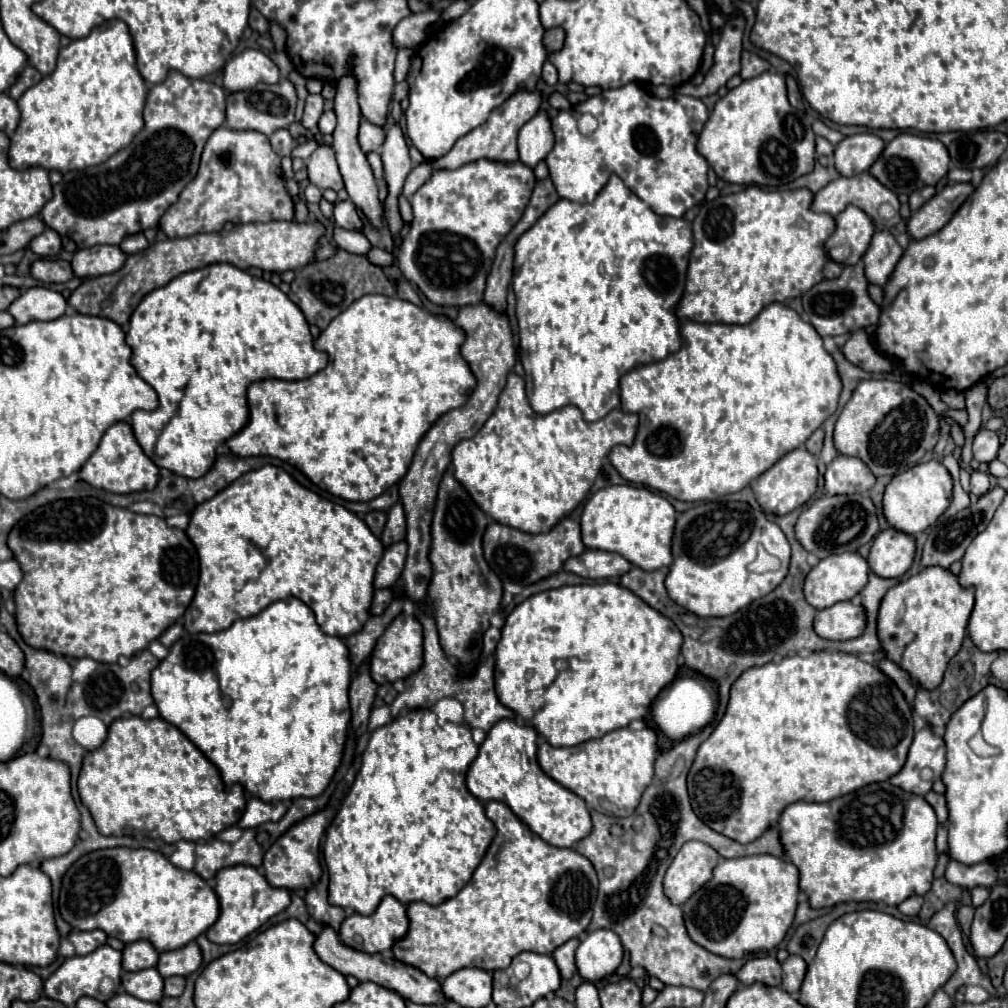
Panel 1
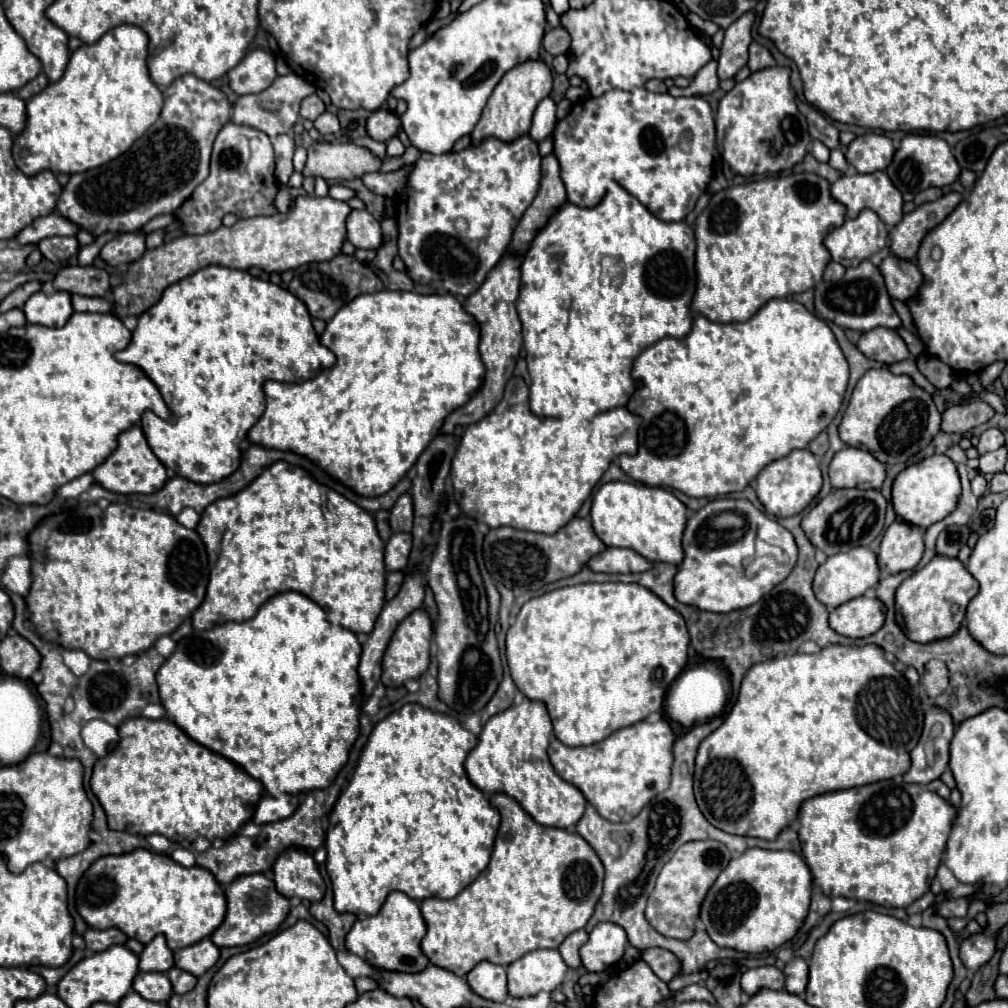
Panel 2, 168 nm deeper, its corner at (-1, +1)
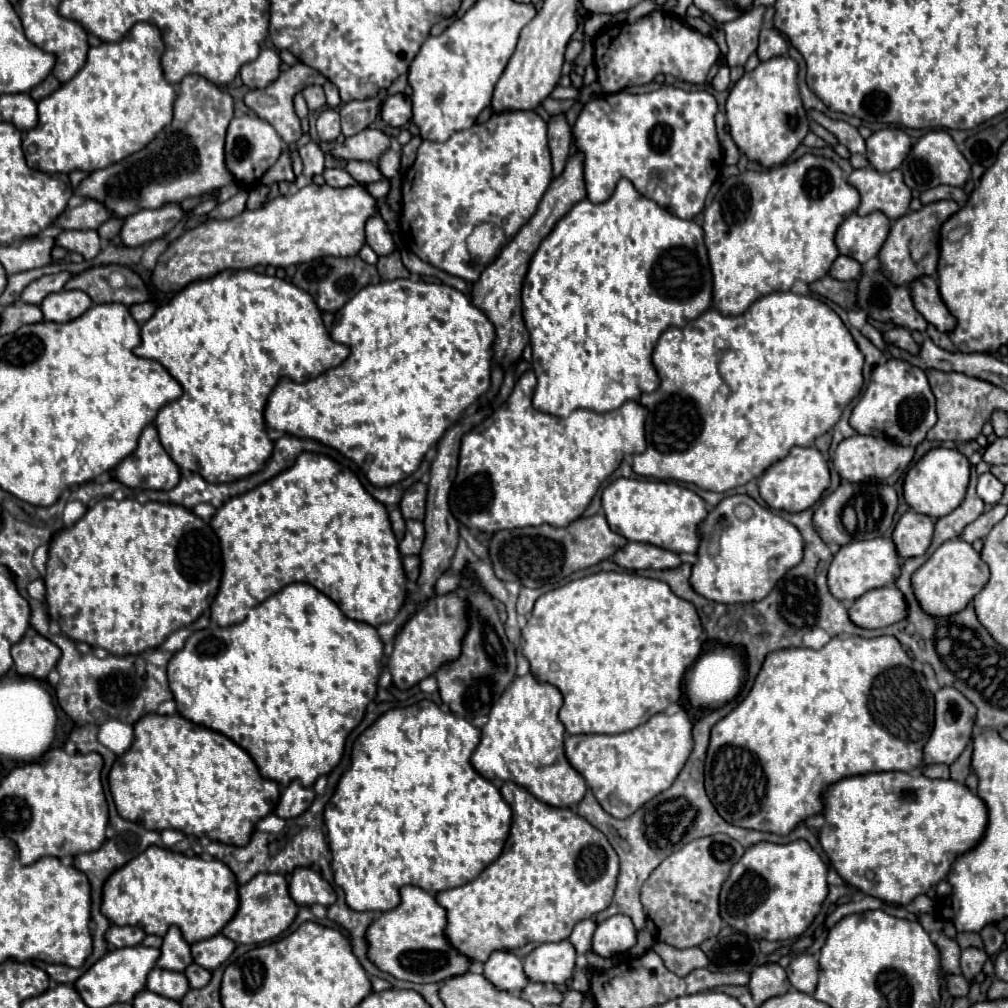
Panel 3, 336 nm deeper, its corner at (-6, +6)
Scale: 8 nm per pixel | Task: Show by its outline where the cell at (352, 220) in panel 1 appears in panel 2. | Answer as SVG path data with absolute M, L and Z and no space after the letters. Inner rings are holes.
M352 210L346 218L346 238L356 248L378 248L382 244L382 230L368 210Z

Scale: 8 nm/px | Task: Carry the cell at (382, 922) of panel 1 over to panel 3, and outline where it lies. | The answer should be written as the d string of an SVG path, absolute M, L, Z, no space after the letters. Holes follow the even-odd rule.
M407 885L401 889L399 907L385 911L375 919L367 931L369 957L385 973L411 983L443 983L451 977L463 975L471 969L473 961L451 947L447 935L447 911L437 899L421 887Z

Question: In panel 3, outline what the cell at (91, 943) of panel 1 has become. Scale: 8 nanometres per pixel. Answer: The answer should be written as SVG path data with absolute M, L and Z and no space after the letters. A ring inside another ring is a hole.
M111 925L111 929L107 931L107 943L115 949L119 947L131 947L131 945L139 945L145 939L145 931L141 927L119 927L119 925Z

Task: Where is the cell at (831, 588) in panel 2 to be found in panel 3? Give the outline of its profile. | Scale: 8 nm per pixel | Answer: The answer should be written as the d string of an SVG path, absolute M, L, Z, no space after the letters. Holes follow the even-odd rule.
M875 537L869 541L853 541L851 545L843 545L839 553L833 557L831 567L829 567L829 589L833 597L841 601L855 601L863 593L877 589L877 587L887 587L895 585L899 577L899 555L895 549L895 543L885 537Z

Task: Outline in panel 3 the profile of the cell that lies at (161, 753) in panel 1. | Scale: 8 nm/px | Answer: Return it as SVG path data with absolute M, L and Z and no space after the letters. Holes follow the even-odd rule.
M145 715L135 723L135 741L131 749L117 757L109 773L111 793L123 819L143 825L151 831L177 829L193 837L209 837L211 841L227 841L227 845L247 845L255 825L275 811L279 803L279 785L259 775L255 761L245 749L229 737L195 725L181 715Z

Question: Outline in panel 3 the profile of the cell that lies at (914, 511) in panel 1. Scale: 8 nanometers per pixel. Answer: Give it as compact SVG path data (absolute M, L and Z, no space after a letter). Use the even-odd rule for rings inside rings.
M945 447L931 449L927 455L923 455L917 461L915 467L909 469L903 485L905 501L913 511L929 515L933 519L949 515L953 509L961 505L965 497L965 491L969 485L969 473L971 473L971 465L967 457L961 455L957 449L945 449Z

